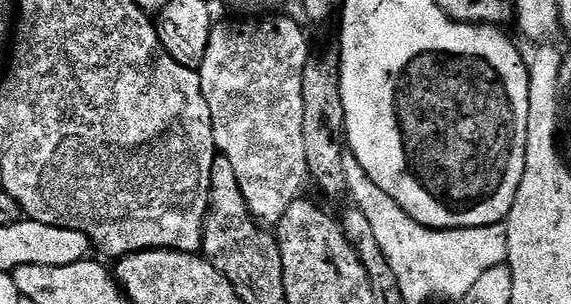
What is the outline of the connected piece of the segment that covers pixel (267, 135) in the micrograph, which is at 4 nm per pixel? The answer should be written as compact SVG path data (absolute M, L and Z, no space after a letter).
M269 17L211 24L208 51L200 55L202 65L197 70L204 99L208 99L208 111L212 111L215 150L232 163L244 203L259 226L277 227L288 207L303 196L302 188L308 185L310 168L308 155L304 155L304 67L312 50L305 31L292 18Z

